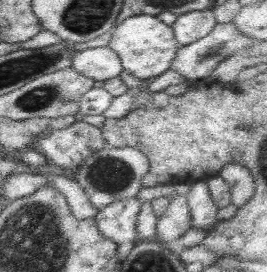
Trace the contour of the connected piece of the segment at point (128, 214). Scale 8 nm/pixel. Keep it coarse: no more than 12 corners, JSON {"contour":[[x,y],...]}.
{"contour":[[114,201],[96,213],[110,241],[139,241],[141,201]]}

